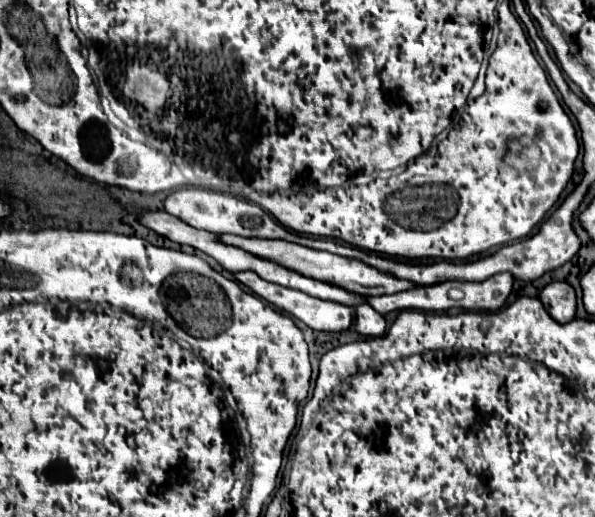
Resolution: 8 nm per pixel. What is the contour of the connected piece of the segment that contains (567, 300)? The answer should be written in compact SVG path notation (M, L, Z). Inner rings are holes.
M554 281L548 283L538 299L542 301L544 309L548 311L550 317L554 317L554 321L558 323L568 323L574 319L576 313L576 293L568 283L562 281Z

